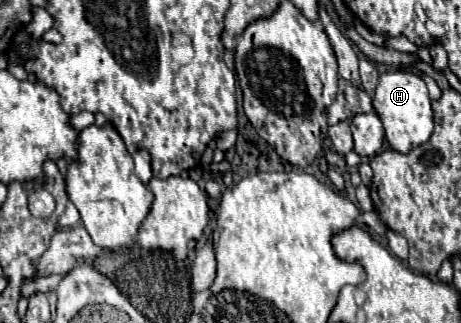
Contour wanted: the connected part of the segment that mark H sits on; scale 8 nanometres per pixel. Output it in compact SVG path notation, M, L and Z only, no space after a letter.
M386 71L380 75L380 81L374 91L374 111L384 123L386 139L390 147L398 153L408 153L414 147L420 147L426 143L432 135L434 121L432 121L432 109L430 109L430 97L426 83L408 71Z

